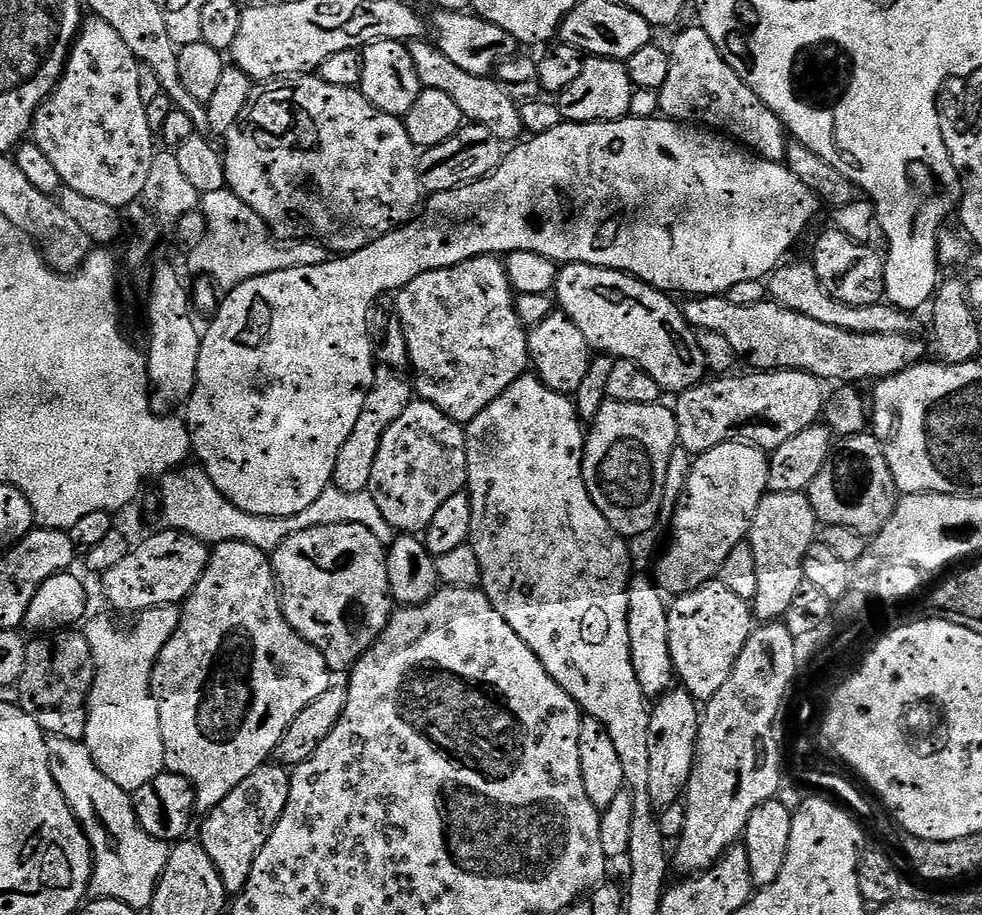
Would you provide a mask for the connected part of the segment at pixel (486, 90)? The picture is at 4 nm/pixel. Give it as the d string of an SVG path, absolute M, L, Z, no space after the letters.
M427 39L411 41L408 49L410 56L414 58L414 68L418 70L421 85L430 90L442 90L442 94L450 94L458 110L462 110L465 121L486 126L486 130L490 130L490 134L494 134L494 138L502 142L516 142L525 135L520 104L510 98L510 94L506 94L504 87L495 78L466 74L466 70L454 66L454 62L450 62L450 58L442 54L440 47Z

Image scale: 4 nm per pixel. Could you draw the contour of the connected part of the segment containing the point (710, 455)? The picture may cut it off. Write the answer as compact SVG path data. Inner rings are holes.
M752 444L714 446L714 450L695 457L686 495L676 508L681 507L672 524L672 541L654 571L660 591L665 594L693 592L709 580L717 579L730 550L747 537L752 515L767 492L768 456Z

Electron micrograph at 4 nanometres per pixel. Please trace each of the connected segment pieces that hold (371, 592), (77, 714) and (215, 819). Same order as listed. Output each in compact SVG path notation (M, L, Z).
M331 524L302 530L302 534L288 536L286 542L271 553L272 569L276 571L276 583L282 593L284 617L302 639L322 653L333 673L351 670L374 647L392 621L394 601L386 574L387 557L386 545L374 538L366 526L357 524Z
M80 630L44 634L33 640L36 641L31 641L26 650L26 666L18 685L18 703L49 737L83 741L88 699L96 681L96 662L90 642Z
M275 762L266 763L254 770L246 782L238 782L238 786L203 817L198 843L210 854L210 862L214 862L214 870L218 870L229 897L239 896L246 882L250 882L254 858L262 854L262 846L266 846L278 818L282 818L282 810L286 810L291 781L289 769Z

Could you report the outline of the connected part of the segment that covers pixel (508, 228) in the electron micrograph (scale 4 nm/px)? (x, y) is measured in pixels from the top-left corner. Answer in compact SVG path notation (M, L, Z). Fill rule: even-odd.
M629 114L622 120L601 120L598 124L561 122L554 126L554 130L546 130L546 134L525 139L513 148L516 149L501 159L492 175L475 180L473 184L464 184L461 188L431 193L419 215L406 224L393 227L392 231L374 243L367 244L362 250L349 252L339 258L330 258L324 265L279 270L277 273L250 278L221 299L220 307L211 317L212 325L208 329L205 327L202 332L198 354L198 378L186 405L186 423L190 430L195 459L200 459L197 460L199 467L204 469L204 473L212 479L214 486L218 486L223 496L234 502L234 506L238 506L238 510L246 510L246 514L259 516L302 514L302 510L311 506L318 499L318 494L322 494L322 490L326 490L332 484L334 466L338 462L338 450L346 446L346 438L350 438L350 430L354 430L354 422L358 422L358 414L362 414L366 394L370 394L370 386L374 382L374 374L378 367L372 355L372 339L368 336L368 325L373 315L372 303L379 296L384 296L387 292L395 294L410 282L414 282L414 278L427 272L453 268L479 256L496 256L510 252L533 252L536 256L544 256L547 260L559 262L561 265L589 264L599 268L613 268L630 276L637 276L639 280L645 280L651 288L658 288L662 292L685 292L685 297L688 298L724 296L730 290L730 286L738 286L738 282L754 282L771 276L785 263L787 256L784 255L807 230L812 215L815 214L816 208L818 209L818 201L812 191L802 186L800 179L788 169L787 163L763 160L760 156L749 154L741 145L715 131L677 123L667 118L647 120Z

